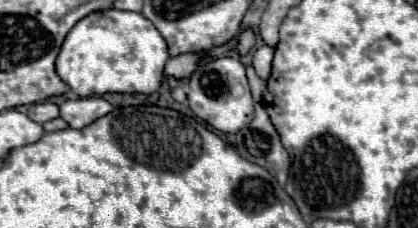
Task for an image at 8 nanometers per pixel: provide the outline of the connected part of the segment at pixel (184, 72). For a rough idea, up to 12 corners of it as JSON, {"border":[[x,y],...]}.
{"border":[[200,53],[170,57],[166,75],[184,79],[198,67]]}

